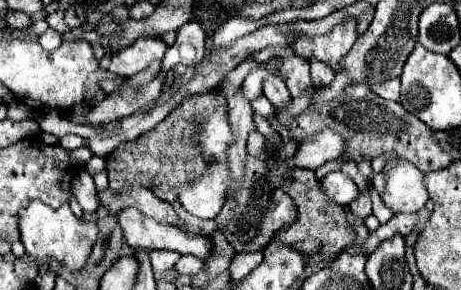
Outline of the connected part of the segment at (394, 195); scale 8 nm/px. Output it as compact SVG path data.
M396 162L386 172L386 190L382 202L394 212L418 212L430 200L424 186L424 172L412 162Z

